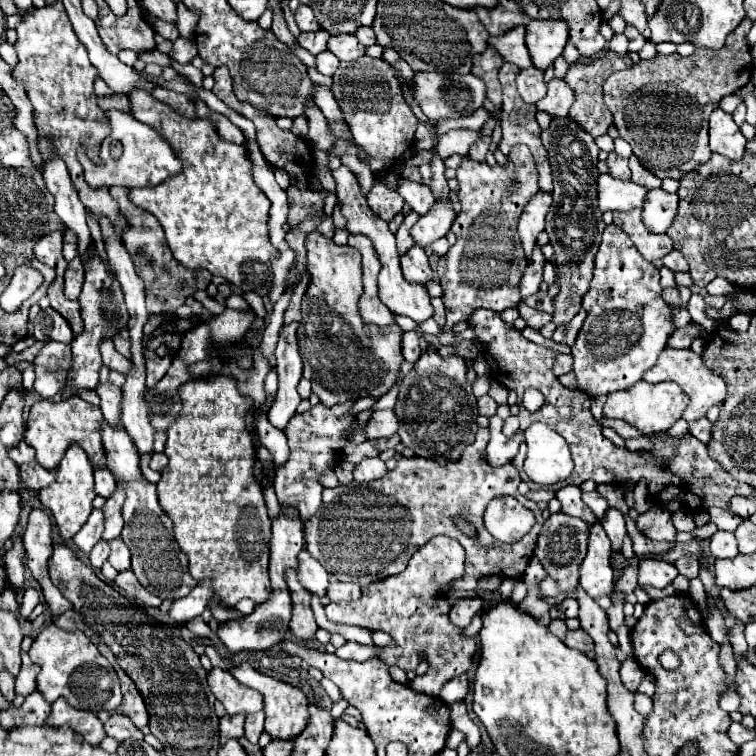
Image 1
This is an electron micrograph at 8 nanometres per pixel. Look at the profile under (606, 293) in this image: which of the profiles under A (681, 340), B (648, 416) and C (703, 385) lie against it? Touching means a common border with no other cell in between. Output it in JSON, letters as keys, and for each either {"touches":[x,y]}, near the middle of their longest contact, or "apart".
{"A":{"touches":[667,337]},"B":{"touches":[625,389]},"C":{"touches":[654,364]}}

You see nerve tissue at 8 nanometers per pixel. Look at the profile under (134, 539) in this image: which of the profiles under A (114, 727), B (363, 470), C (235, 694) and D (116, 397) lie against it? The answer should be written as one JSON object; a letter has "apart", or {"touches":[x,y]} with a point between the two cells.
{"A":"apart","B":"apart","C":"apart","D":{"touches":[112,426]}}

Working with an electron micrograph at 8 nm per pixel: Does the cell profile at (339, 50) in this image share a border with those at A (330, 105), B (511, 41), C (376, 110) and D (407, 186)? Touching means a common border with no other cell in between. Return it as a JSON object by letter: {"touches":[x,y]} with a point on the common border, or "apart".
{"A":"apart","B":"apart","C":{"touches":[351,61]},"D":"apart"}

